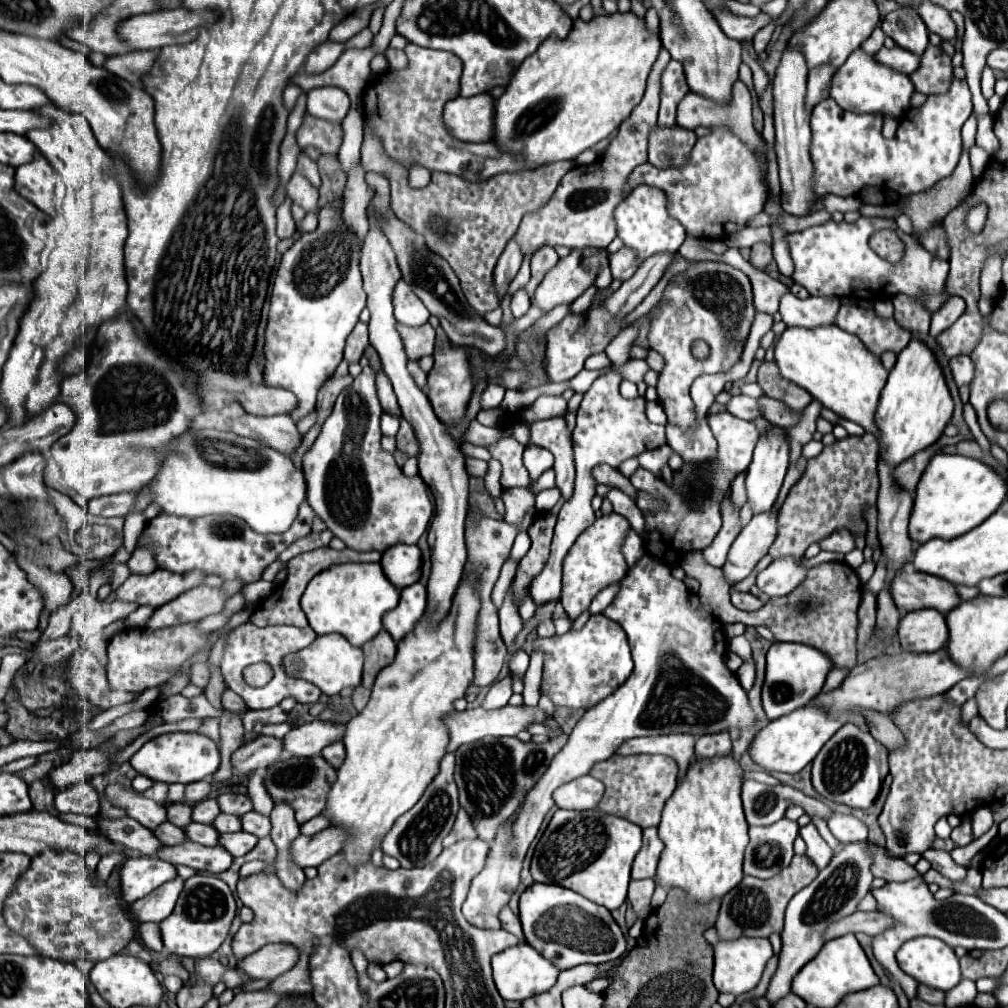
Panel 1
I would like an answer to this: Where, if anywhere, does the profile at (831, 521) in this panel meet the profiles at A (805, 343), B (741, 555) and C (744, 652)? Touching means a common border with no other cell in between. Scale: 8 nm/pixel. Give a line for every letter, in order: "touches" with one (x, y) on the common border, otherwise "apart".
A: touches (872, 434)
B: touches (777, 530)
C: apart

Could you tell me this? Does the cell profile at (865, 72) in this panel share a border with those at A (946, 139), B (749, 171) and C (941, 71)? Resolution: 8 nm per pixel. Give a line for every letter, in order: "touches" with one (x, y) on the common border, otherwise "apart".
A: touches (853, 112)
B: apart
C: touches (912, 83)

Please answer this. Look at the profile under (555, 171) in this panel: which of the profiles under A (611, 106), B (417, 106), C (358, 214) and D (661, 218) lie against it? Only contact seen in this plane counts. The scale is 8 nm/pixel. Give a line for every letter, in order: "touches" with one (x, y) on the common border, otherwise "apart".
A: touches (547, 164)
B: touches (471, 180)
C: touches (362, 166)
D: apart

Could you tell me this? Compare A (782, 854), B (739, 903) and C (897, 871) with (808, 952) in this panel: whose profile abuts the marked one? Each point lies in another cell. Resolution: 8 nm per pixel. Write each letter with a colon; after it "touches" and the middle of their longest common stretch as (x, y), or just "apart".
A: apart
B: touches (792, 897)
C: touches (871, 862)

